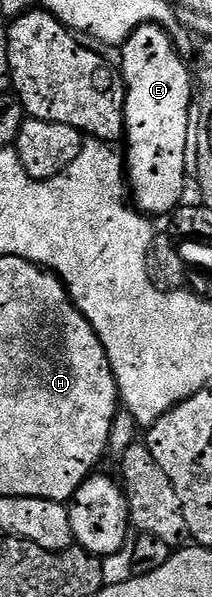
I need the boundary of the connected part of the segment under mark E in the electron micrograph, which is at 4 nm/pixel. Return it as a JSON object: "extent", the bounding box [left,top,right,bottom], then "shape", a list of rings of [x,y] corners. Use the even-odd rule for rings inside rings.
{"extent":[121,23,193,216],"shape":[[[155,23],[141,25],[121,45],[123,85],[127,88],[127,104],[123,110],[125,120],[125,171],[129,176],[129,191],[133,203],[142,214],[170,216],[184,202],[183,190],[189,175],[189,136],[193,131],[193,71],[185,64],[184,56],[175,48],[167,32]]]}

